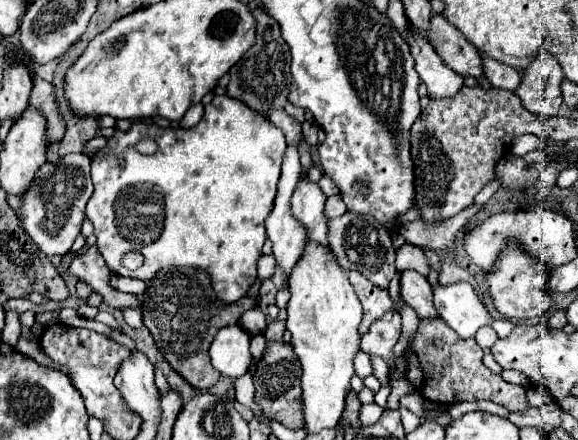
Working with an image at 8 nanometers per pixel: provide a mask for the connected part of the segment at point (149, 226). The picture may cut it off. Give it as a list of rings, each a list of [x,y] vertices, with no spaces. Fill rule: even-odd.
[[[226,94],[214,96],[214,100],[204,106],[202,120],[188,130],[160,128],[144,122],[134,122],[126,132],[116,128],[106,146],[92,156],[94,194],[86,206],[86,216],[94,224],[98,236],[98,250],[108,268],[114,274],[140,280],[150,280],[158,270],[168,268],[206,268],[214,292],[224,304],[232,304],[246,296],[258,276],[256,262],[266,240],[264,220],[274,204],[284,150],[286,138],[280,128]],[[142,136],[152,136],[156,140],[158,150],[154,154],[144,156],[136,150],[136,142]],[[128,250],[136,250],[146,258],[142,268],[132,272],[120,264],[122,254]]]

